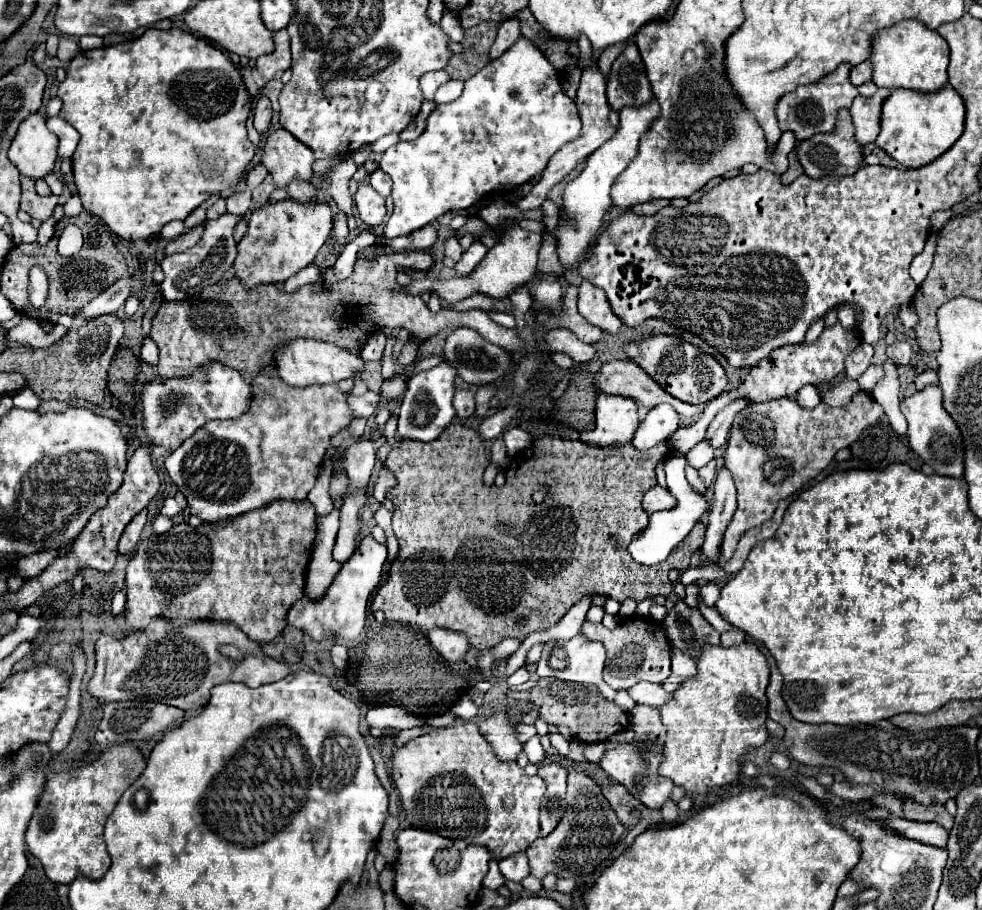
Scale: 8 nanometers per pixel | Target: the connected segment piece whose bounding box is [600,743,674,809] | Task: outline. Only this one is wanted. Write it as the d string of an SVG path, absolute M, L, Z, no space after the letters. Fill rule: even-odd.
M626 743L626 745L618 745L606 751L600 765L614 781L622 783L646 807L660 809L670 799L670 793L674 789L674 785L668 783L668 779L656 775L656 767L662 763L662 759L664 759L662 753L654 753L652 749L640 749L640 747L634 747L632 743Z

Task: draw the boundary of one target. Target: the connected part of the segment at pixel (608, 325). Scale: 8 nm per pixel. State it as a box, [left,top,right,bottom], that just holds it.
[578,281,622,333]

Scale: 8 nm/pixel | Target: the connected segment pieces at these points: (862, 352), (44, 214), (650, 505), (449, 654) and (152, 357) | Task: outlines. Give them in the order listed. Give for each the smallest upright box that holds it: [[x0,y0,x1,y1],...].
[[844,343,874,379],[20,177,58,221],[644,487,676,513],[428,629,470,661],[140,339,158,367]]

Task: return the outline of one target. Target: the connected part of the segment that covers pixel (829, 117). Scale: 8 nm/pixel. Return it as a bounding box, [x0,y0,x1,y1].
[776,63,858,141]

